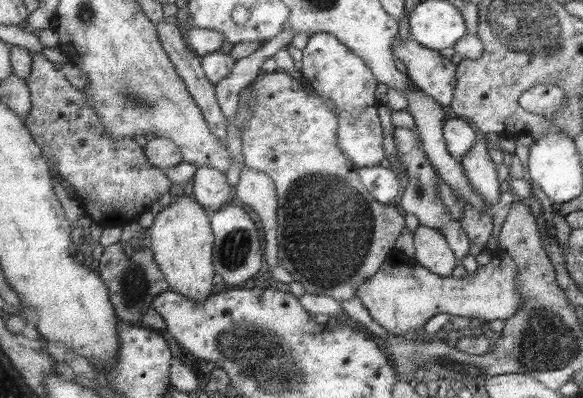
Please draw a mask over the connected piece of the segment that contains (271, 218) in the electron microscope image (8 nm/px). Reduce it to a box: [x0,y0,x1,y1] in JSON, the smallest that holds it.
[234,166,279,267]

